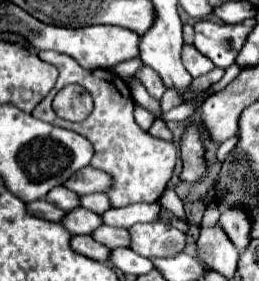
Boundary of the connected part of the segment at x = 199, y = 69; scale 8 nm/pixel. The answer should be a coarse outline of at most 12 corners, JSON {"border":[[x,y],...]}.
{"border":[[183,45],[183,65],[193,77],[213,71],[193,45]]}

